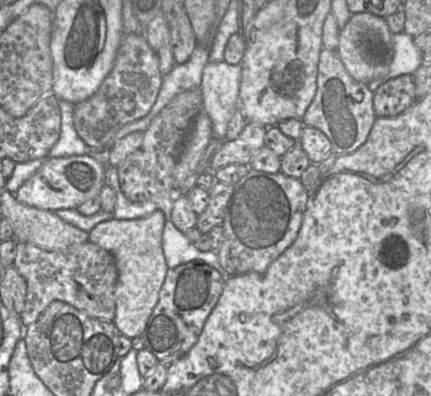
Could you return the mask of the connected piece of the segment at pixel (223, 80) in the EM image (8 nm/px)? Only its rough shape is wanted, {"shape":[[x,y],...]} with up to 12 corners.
{"shape":[[209,61],[202,110],[225,140],[240,109],[241,66]]}

